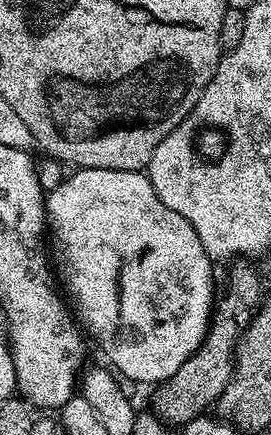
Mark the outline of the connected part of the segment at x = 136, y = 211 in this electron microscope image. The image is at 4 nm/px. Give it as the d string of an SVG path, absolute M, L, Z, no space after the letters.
M78 168L72 174L74 176L66 175L61 184L49 190L45 197L47 232L51 237L51 260L55 265L60 287L63 289L64 295L71 301L72 311L75 313L76 319L83 325L84 331L90 337L92 337L91 335L97 336L102 350L105 351L106 358L110 360L108 363L122 377L125 375L129 380L138 380L141 384L156 386L163 380L169 380L171 374L175 374L175 370L179 370L179 366L183 366L183 362L187 362L187 358L194 356L199 350L199 346L204 342L206 334L209 333L215 307L215 295L213 296L214 261L210 260L209 255L203 250L203 242L199 242L199 234L195 234L195 226L191 226L191 222L187 222L187 218L183 218L183 214L175 214L175 210L171 210L171 206L163 206L159 194L155 194L149 177L144 171L128 172L127 170L103 170L102 168Z

